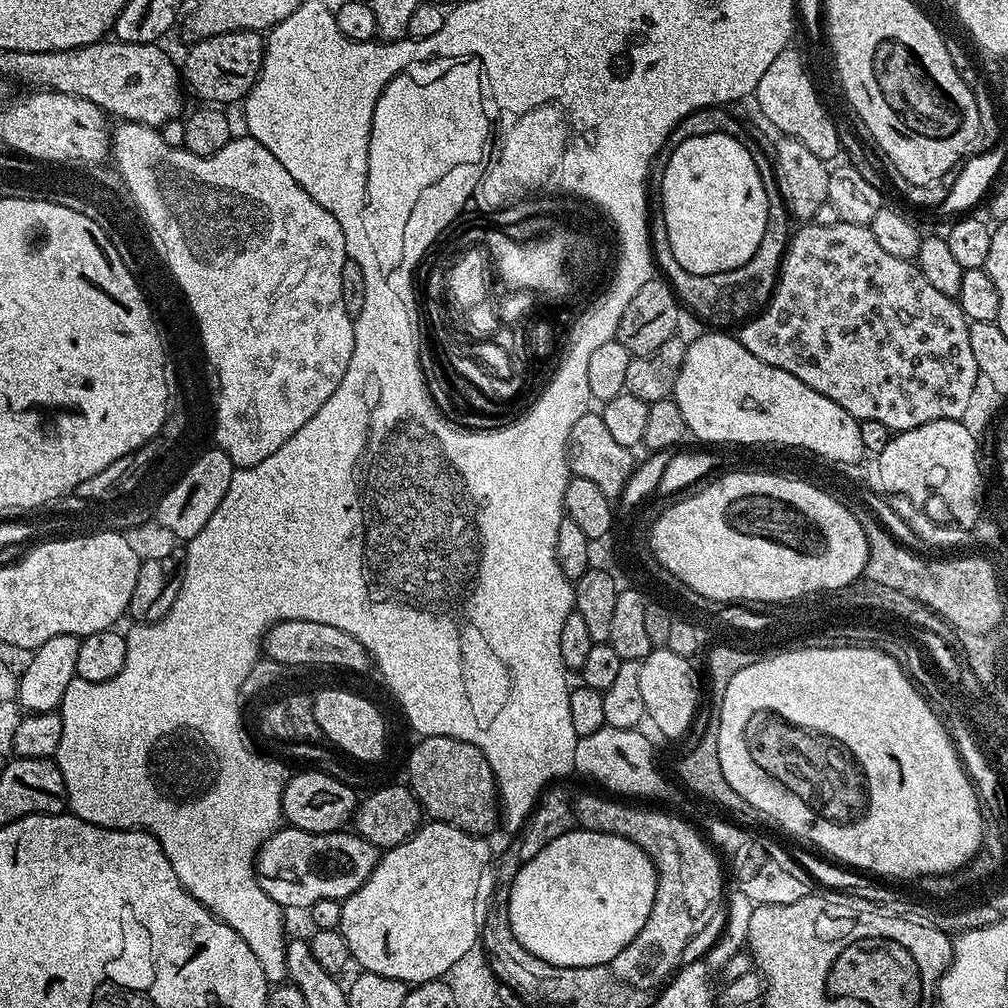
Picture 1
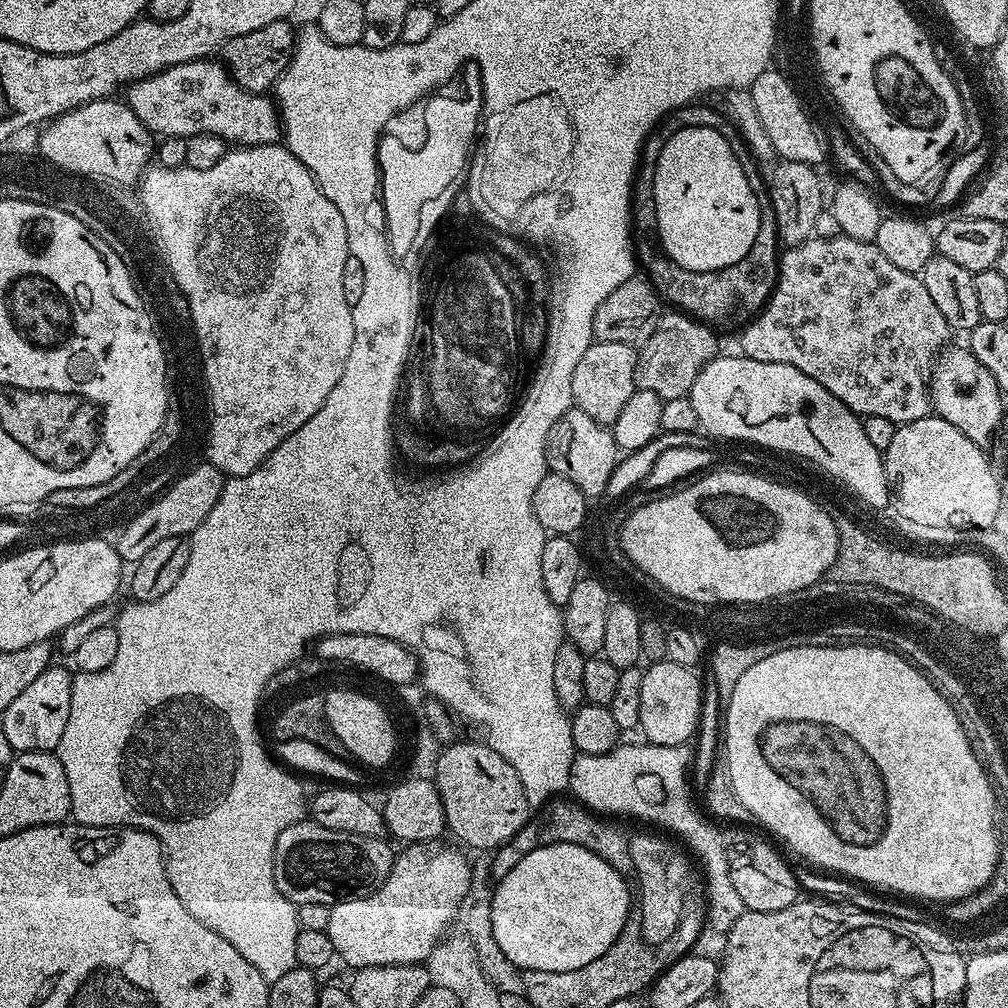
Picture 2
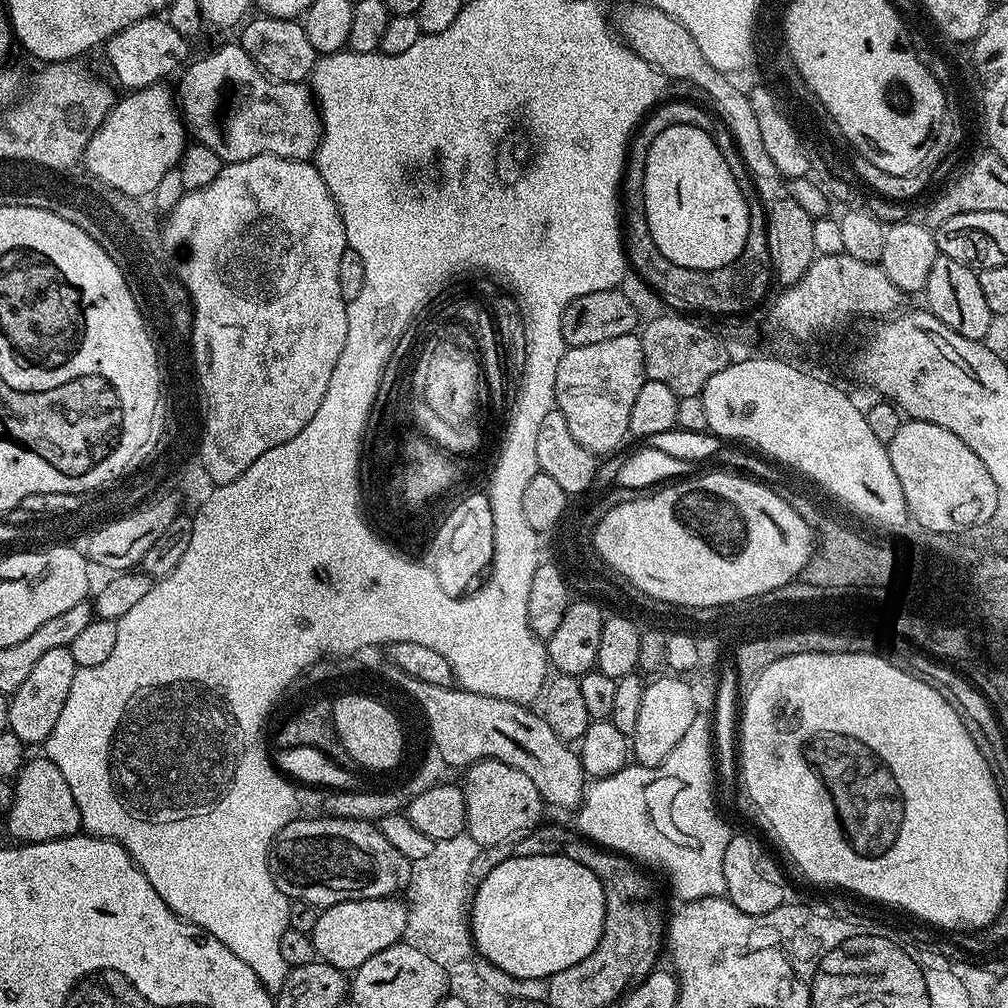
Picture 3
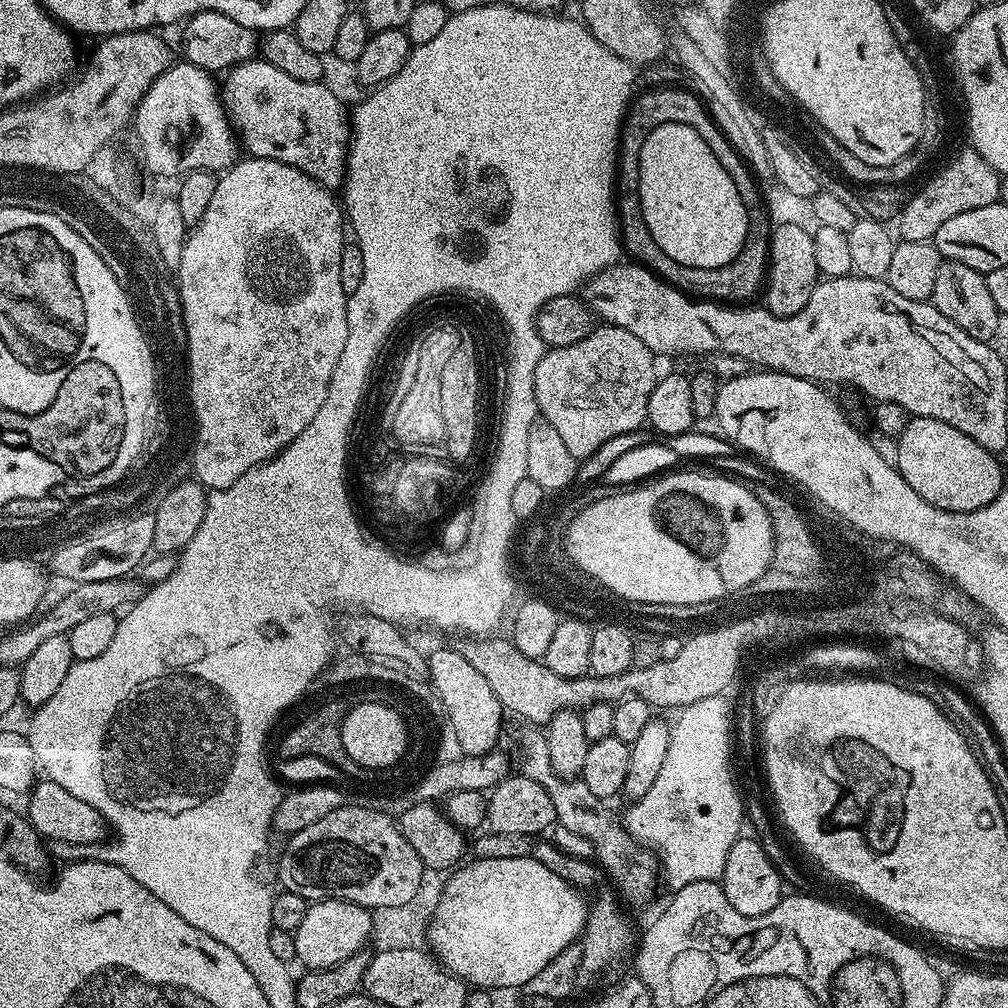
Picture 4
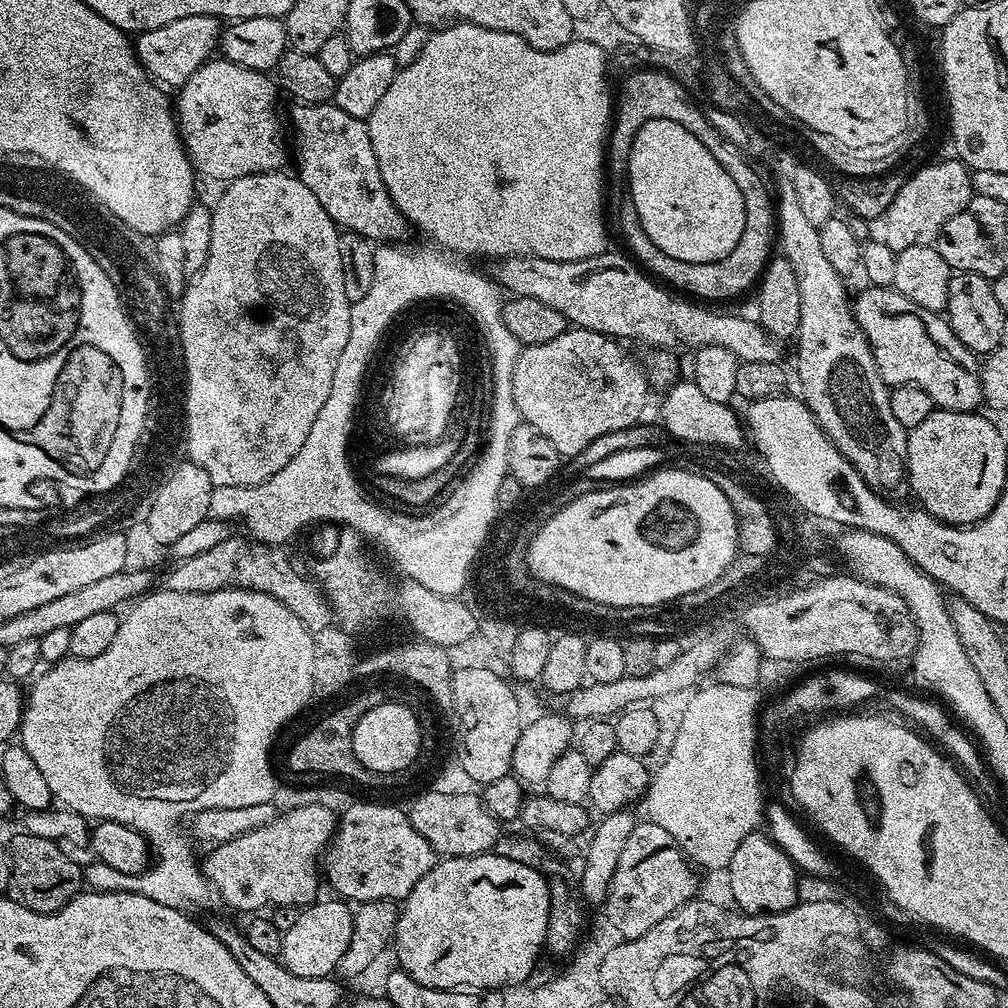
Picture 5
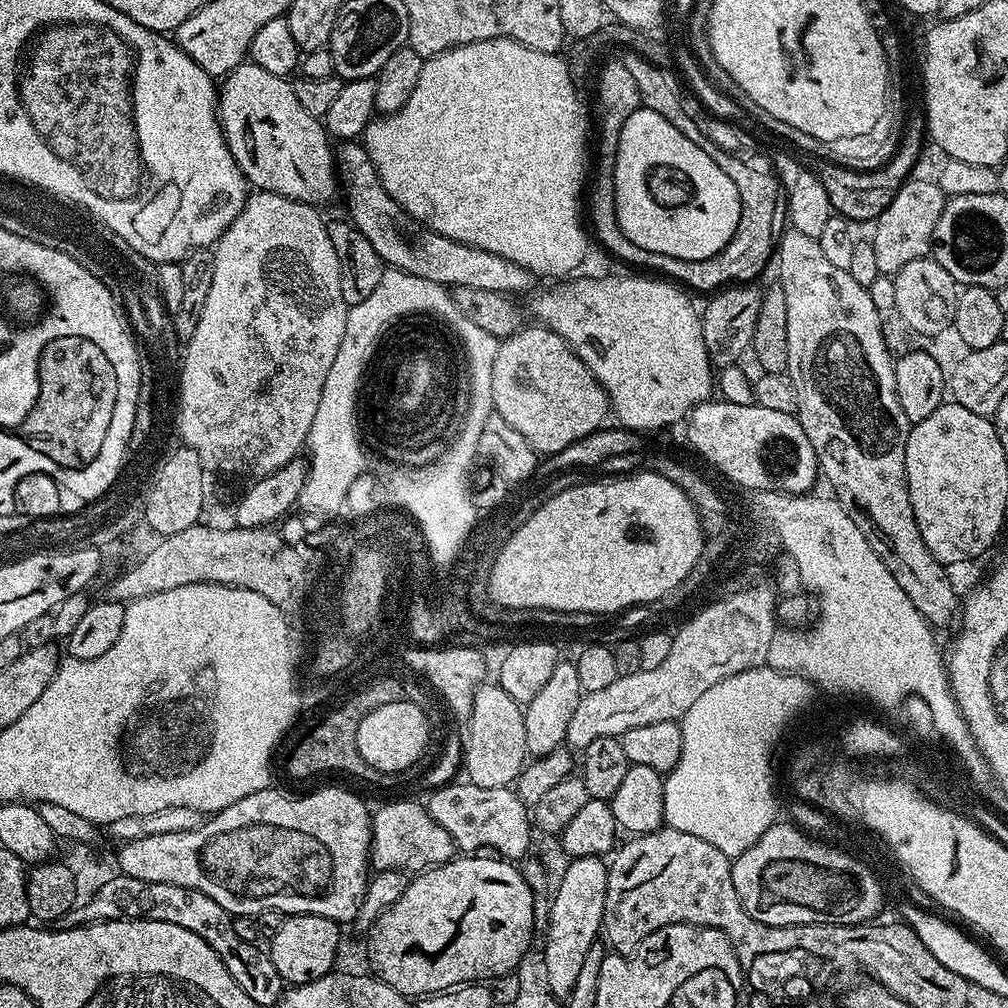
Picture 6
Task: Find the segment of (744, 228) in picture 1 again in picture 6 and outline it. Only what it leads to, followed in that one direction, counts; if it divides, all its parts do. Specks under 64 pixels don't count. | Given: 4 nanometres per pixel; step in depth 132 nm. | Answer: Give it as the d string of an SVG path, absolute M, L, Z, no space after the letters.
M645 106L636 108L630 118L626 118L618 138L614 202L618 226L622 226L622 234L626 234L634 246L683 260L705 260L723 252L730 238L734 238L740 221L740 199L734 181L702 150L702 146L696 146L673 123Z

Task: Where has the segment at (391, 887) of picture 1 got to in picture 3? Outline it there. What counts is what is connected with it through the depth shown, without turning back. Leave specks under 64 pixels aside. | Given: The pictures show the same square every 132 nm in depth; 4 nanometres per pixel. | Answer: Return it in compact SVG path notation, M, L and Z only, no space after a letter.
M383 896L373 900L351 900L350 902L331 904L331 906L321 911L318 922L314 922L314 930L310 933L316 955L323 963L335 968L341 970L358 969L362 966L362 962L366 962L366 958L374 958L374 954L401 943L405 939L407 914L408 910L405 901L391 896Z

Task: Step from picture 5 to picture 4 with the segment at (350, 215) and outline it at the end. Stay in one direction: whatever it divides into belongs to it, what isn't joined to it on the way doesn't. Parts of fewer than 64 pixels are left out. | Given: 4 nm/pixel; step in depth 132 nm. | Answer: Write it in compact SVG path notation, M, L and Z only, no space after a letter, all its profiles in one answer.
M263 58L237 64L223 77L222 99L243 151L245 148L249 157L257 156L286 162L302 170L302 174L314 178L314 182L318 182L324 188L339 189L348 171L348 145L352 142L352 121L349 105L344 105L326 85L324 82L298 82L290 78L290 74L278 70L278 66Z

